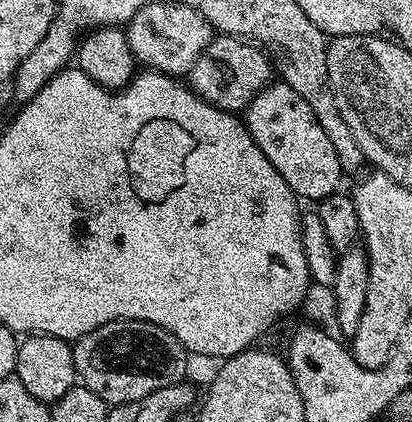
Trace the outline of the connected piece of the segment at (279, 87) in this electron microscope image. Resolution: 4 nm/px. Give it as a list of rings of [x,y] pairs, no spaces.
[[[269,82],[248,103],[242,119],[262,154],[270,158],[270,166],[286,178],[286,186],[290,186],[293,196],[301,201],[319,202],[333,196],[341,187],[338,154],[334,154],[334,146],[330,146],[330,138],[326,138],[326,130],[322,130],[318,118],[314,118],[314,110],[306,106],[306,98],[302,98],[298,90],[283,82]]]

